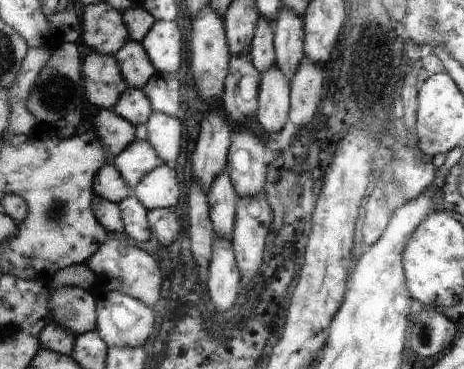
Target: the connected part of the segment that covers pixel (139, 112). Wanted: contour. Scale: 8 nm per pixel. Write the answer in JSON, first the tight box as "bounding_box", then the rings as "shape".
{"bounding_box":[112,88,153,128],"shape":[[[128,88],[121,94],[120,100],[112,111],[135,128],[146,124],[153,112],[150,101],[146,99],[142,90]]]}

